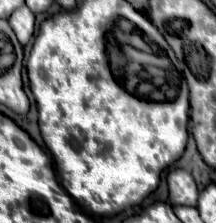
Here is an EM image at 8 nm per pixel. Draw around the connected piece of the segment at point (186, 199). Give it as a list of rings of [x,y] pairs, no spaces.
[[[176,169],[168,175],[168,189],[170,189],[170,203],[172,205],[190,205],[196,207],[198,201],[198,187],[194,177],[184,171]]]

